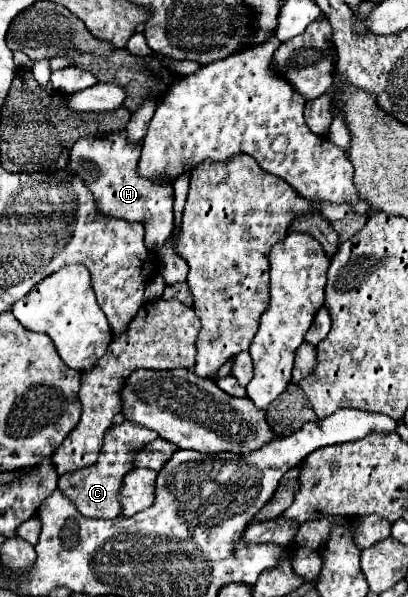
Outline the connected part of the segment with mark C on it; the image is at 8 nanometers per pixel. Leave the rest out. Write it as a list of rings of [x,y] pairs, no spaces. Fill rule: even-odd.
[[[120,420],[112,428],[106,430],[104,434],[104,446],[100,450],[98,462],[74,472],[66,472],[64,476],[58,478],[58,488],[62,490],[64,496],[68,496],[80,514],[88,518],[104,518],[112,520],[120,516],[120,500],[118,500],[118,490],[120,482],[124,480],[124,474],[134,468],[134,454],[136,450],[142,450],[146,444],[154,442],[158,434],[154,430],[144,430],[144,426],[136,426],[134,422]]]

